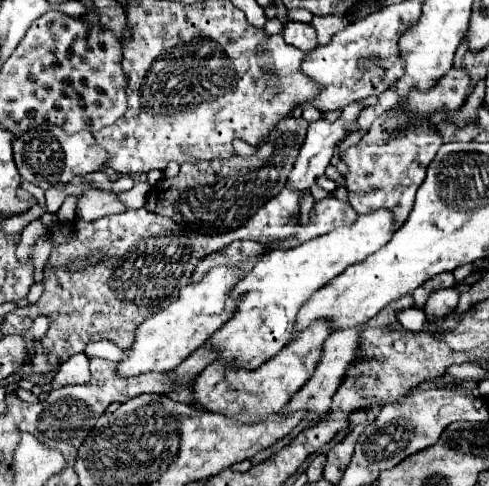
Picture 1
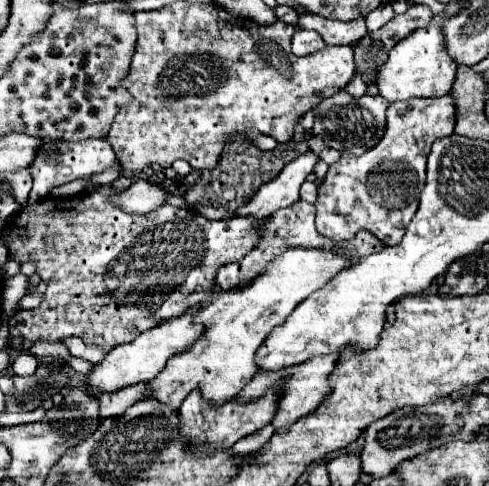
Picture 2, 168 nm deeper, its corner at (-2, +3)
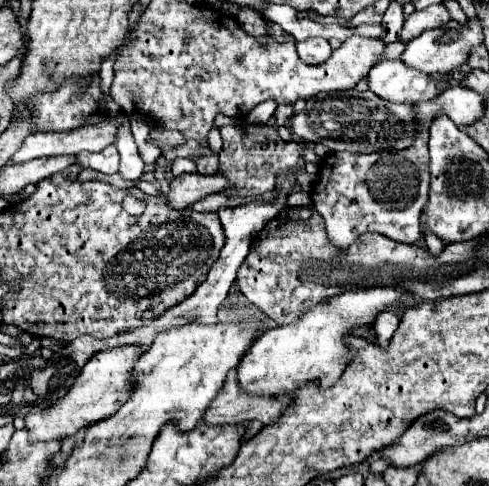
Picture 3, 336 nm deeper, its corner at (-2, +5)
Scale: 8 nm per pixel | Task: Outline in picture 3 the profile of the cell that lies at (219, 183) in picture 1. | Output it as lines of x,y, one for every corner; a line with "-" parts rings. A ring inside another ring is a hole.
240,124
240,126
222,126
220,128
224,146
218,154
220,168
218,174
222,174
232,186
222,190
224,196
230,198
246,198
246,196
260,196
274,186
274,174
278,170
292,170
298,166
302,156
302,144
300,142
284,142
278,132
272,126
266,124

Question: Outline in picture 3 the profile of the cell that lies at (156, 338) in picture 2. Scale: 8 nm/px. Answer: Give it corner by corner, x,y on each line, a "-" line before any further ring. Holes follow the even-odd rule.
136,344
130,346
116,346
112,350
96,352
82,372
76,376
74,384
70,386
68,394
60,398
52,408
42,410
42,412
30,412
26,416
26,428
30,430
30,440
32,442
46,442
46,440
62,440
68,436
74,436
80,428
94,424
102,418
108,418
122,406
130,394
134,392
134,378
132,370
134,364
140,360
144,350

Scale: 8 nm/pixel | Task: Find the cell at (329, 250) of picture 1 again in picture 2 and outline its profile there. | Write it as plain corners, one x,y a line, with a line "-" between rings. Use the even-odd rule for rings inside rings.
292,248
288,252
284,252
282,256
278,256
276,260
272,260
266,268
266,272
262,276
258,276
252,284
248,284
246,288
238,288
238,290
222,290
216,300
208,302
202,306
202,310
198,312
198,322
206,324
206,336
202,336
202,340
198,340
198,344
194,344
194,348
188,348
186,352
178,352
178,356
174,356
174,360
170,360
170,364
166,364
166,368
150,382
150,396
144,394
142,398
152,398
158,400
160,404
168,406
172,412
176,412
180,408
180,404
184,402
184,398
192,392
192,390
200,390
202,398
212,404
212,406
222,406
228,400
232,400
250,380
252,376
258,372
256,364
254,364
254,354
260,348
260,344
266,340
266,336
272,332
272,328
284,324
284,320
292,314
292,310
306,300
312,292
316,292
318,288
322,288
326,282
330,282
342,268
348,268
350,260
346,260
344,256
338,256
332,250
304,250
304,248

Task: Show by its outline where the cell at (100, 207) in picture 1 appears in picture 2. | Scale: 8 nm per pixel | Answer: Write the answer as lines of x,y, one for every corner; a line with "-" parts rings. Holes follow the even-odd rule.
136,180
128,190
122,190
120,194
112,196
112,200
124,212
146,214
146,212
166,204
168,196
170,194
160,184
152,184
152,182
146,182
146,180

